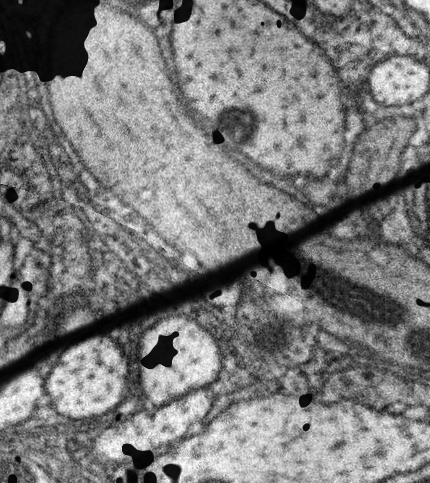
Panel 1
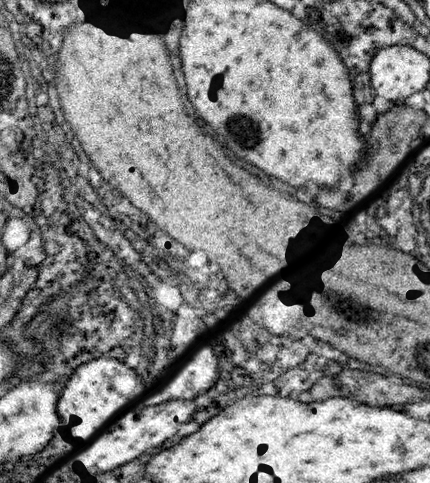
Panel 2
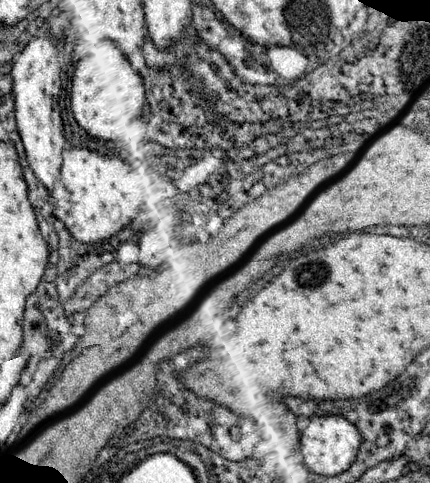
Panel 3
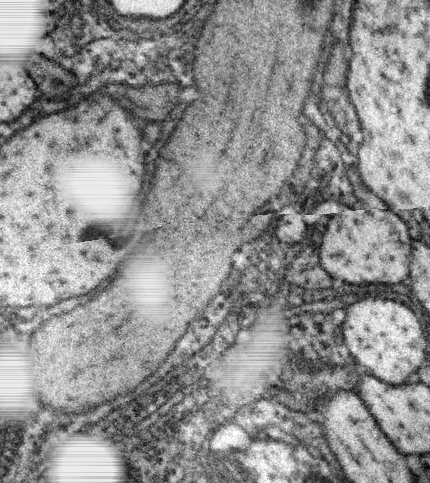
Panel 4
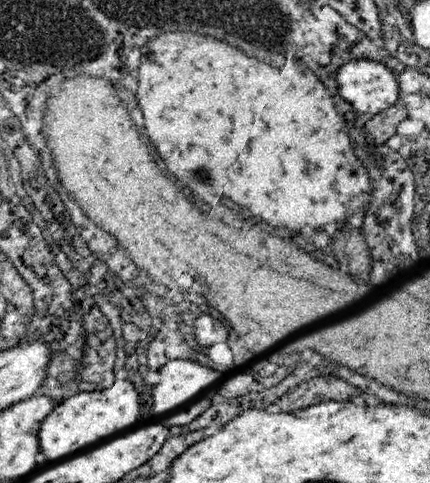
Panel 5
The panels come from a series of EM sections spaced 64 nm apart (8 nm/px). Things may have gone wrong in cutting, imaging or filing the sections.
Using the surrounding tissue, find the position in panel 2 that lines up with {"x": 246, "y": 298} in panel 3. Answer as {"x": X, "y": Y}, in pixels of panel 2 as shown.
{"x": 287, "y": 192}

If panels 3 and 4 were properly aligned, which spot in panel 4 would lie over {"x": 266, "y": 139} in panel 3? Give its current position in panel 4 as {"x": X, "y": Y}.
{"x": 222, "y": 363}

